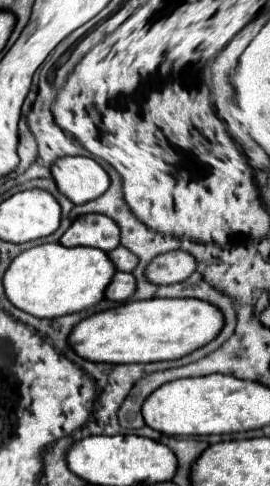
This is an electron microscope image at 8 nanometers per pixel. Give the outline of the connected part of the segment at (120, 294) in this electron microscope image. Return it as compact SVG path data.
M119 271L113 277L111 285L109 285L107 299L111 299L111 301L125 301L125 299L129 299L135 293L135 289L137 289L137 279L133 277L133 273Z

